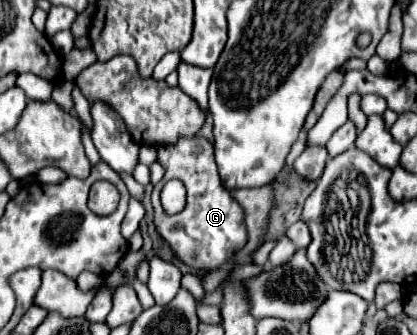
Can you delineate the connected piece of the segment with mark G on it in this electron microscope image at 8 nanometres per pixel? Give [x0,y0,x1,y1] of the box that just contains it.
[151,137,247,271]

